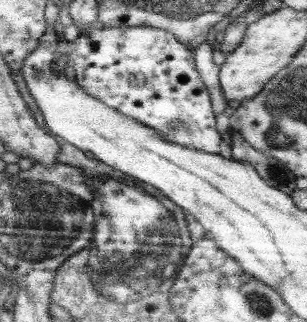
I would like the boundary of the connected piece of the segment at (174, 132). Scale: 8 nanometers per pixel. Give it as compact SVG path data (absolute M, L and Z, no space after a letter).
M106 27L102 29L85 29L74 41L64 37L54 40L55 56L67 55L73 69L75 79L83 90L107 103L107 106L117 108L119 112L131 116L139 122L161 132L165 139L173 143L183 144L190 148L209 153L219 154L221 135L215 129L215 113L211 111L209 99L210 90L203 83L202 76L195 71L196 61L193 61L193 51L179 42L171 32L155 27Z

